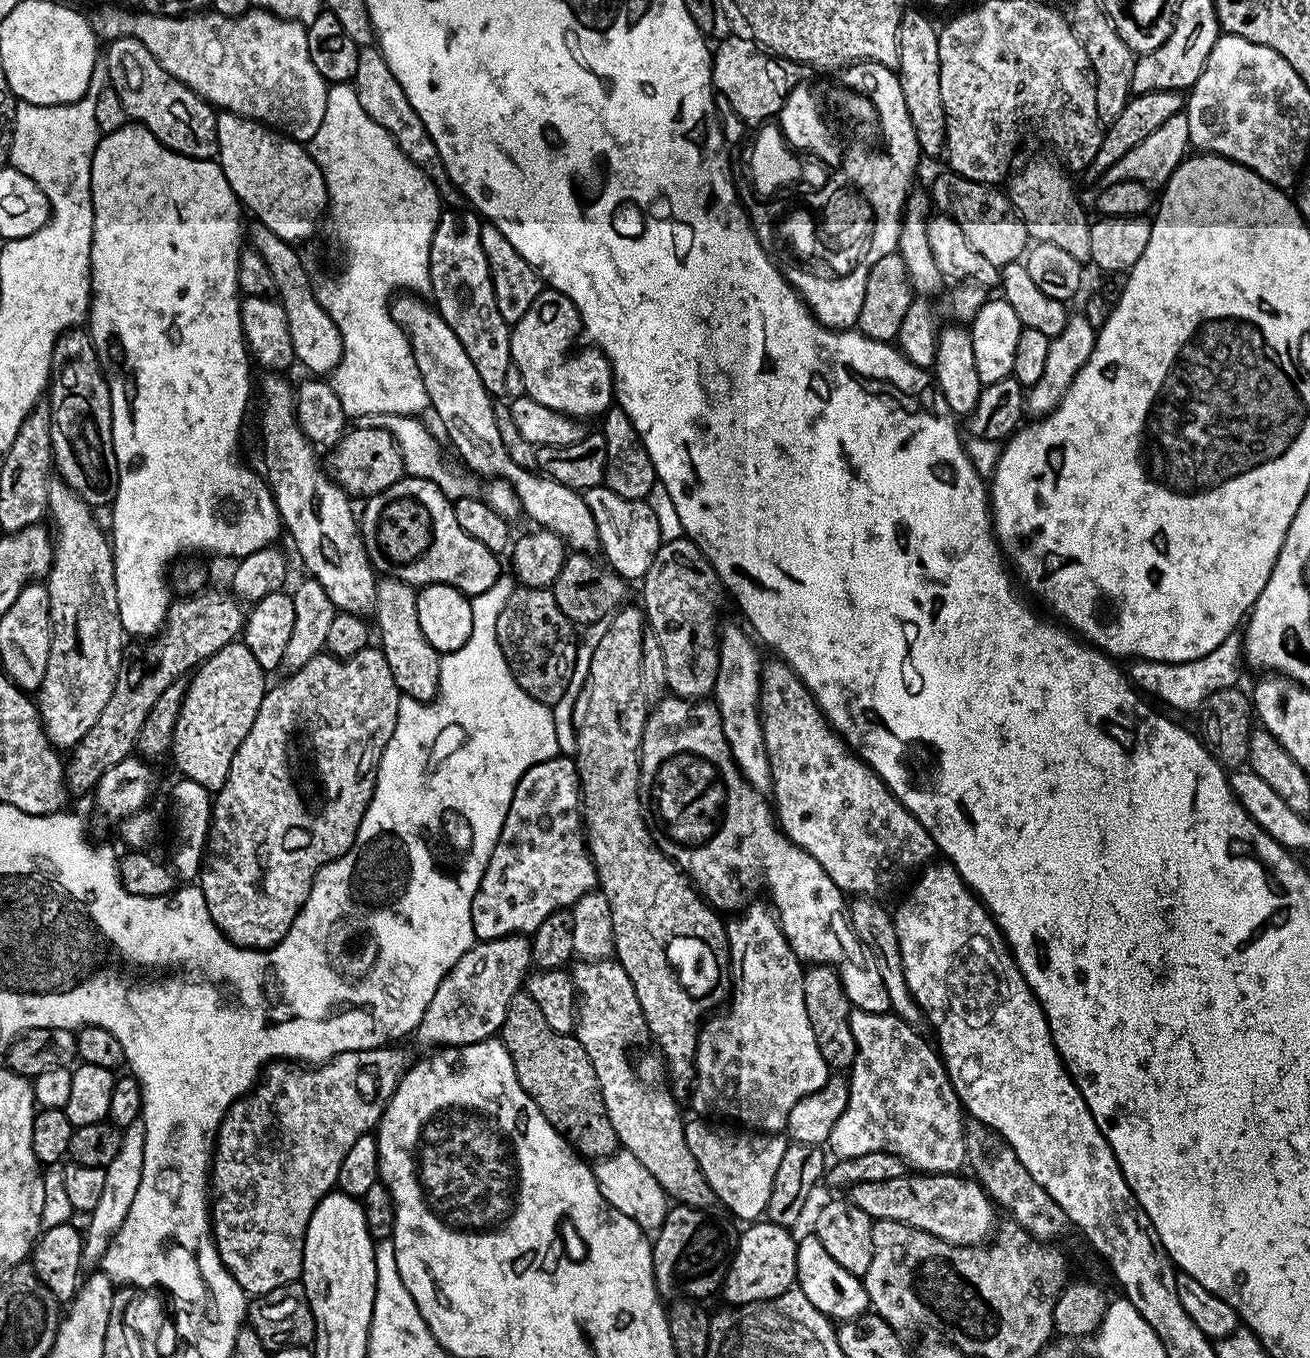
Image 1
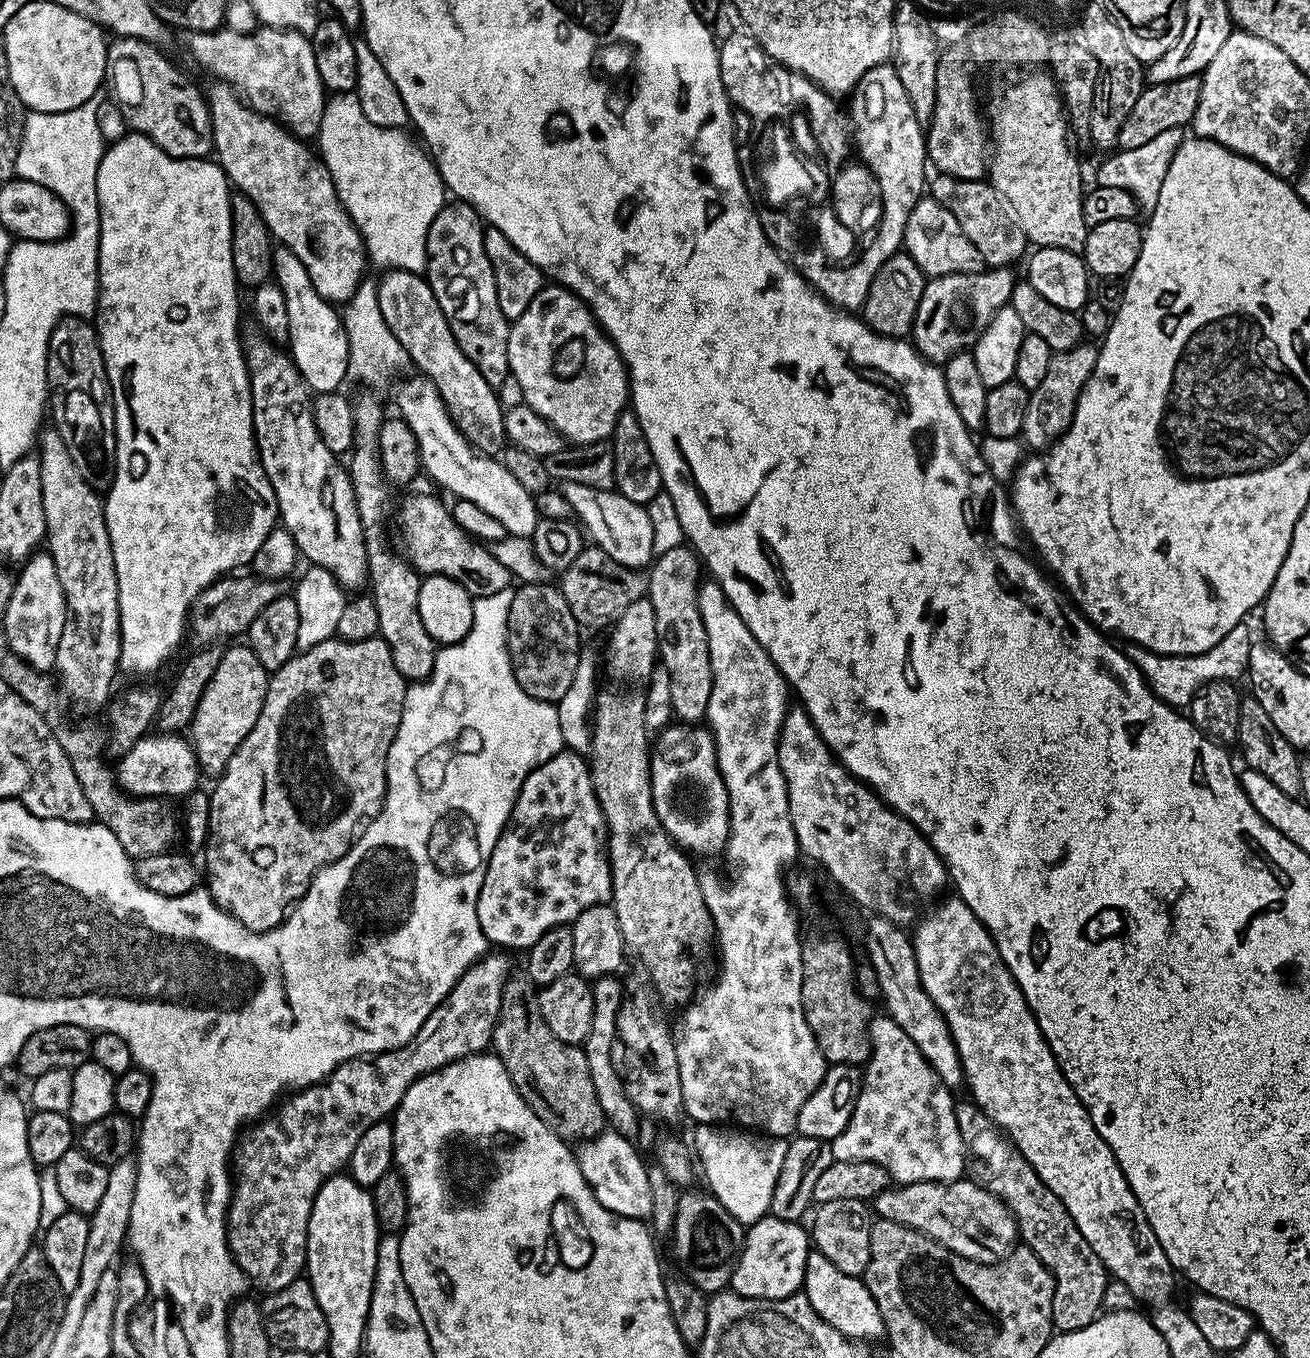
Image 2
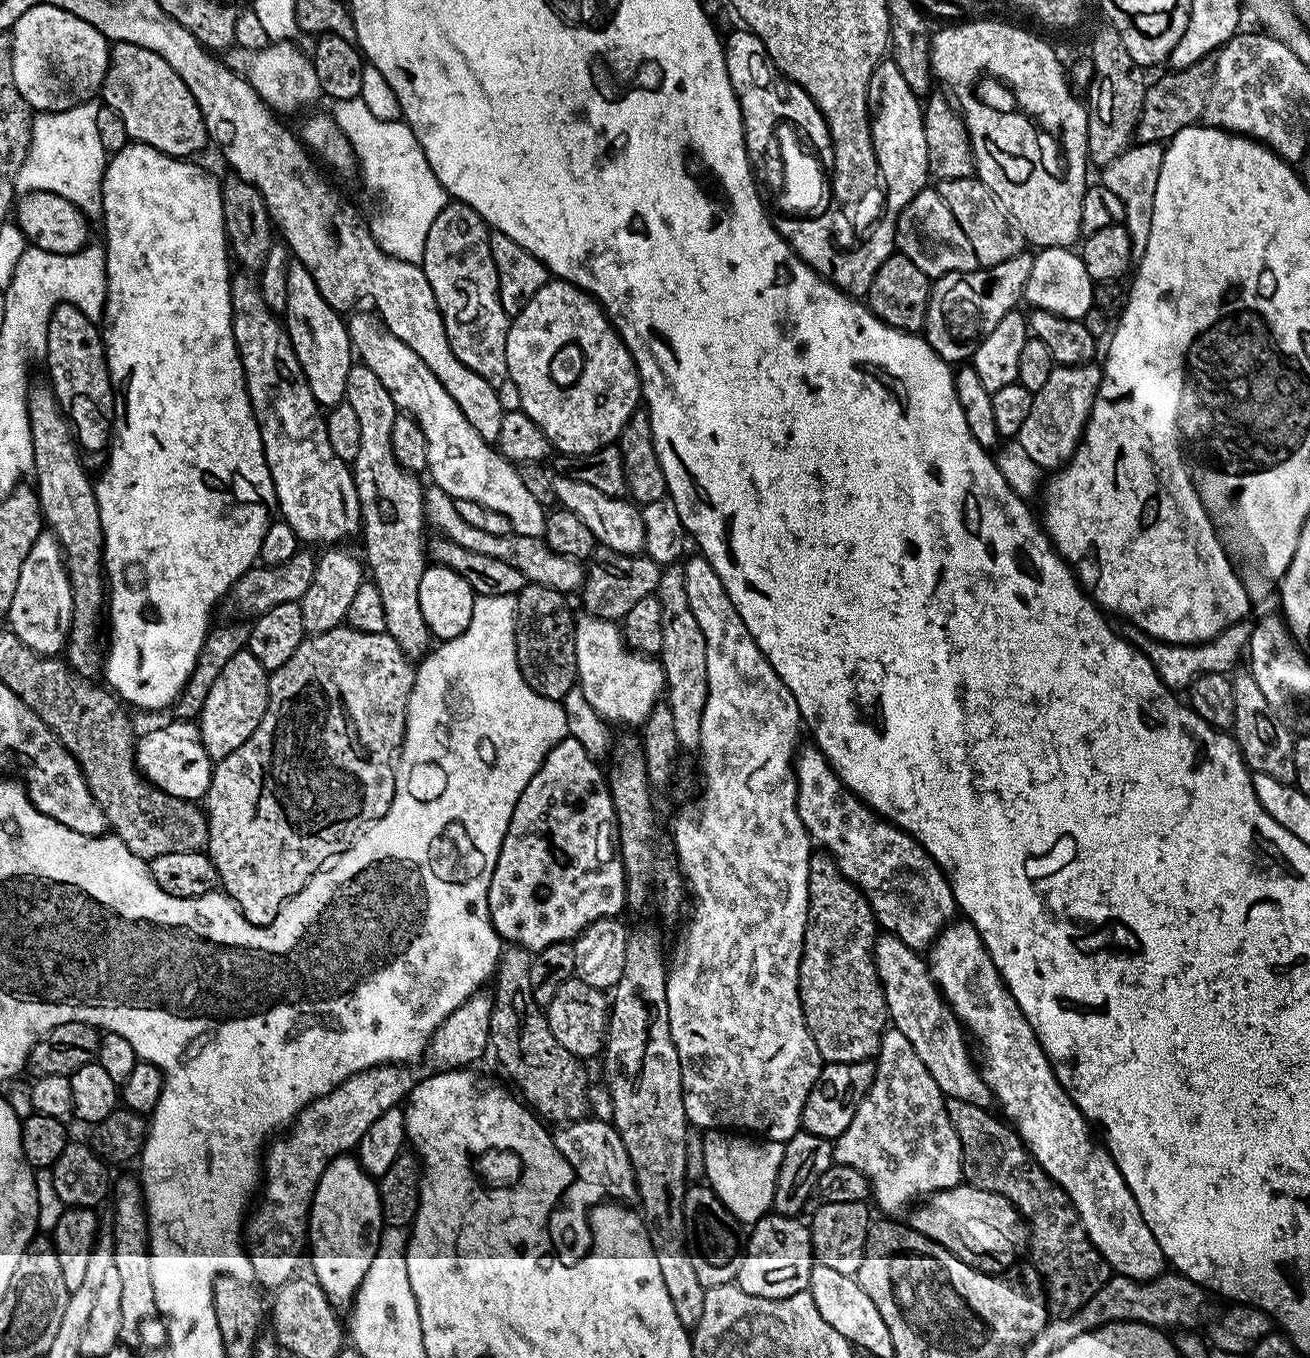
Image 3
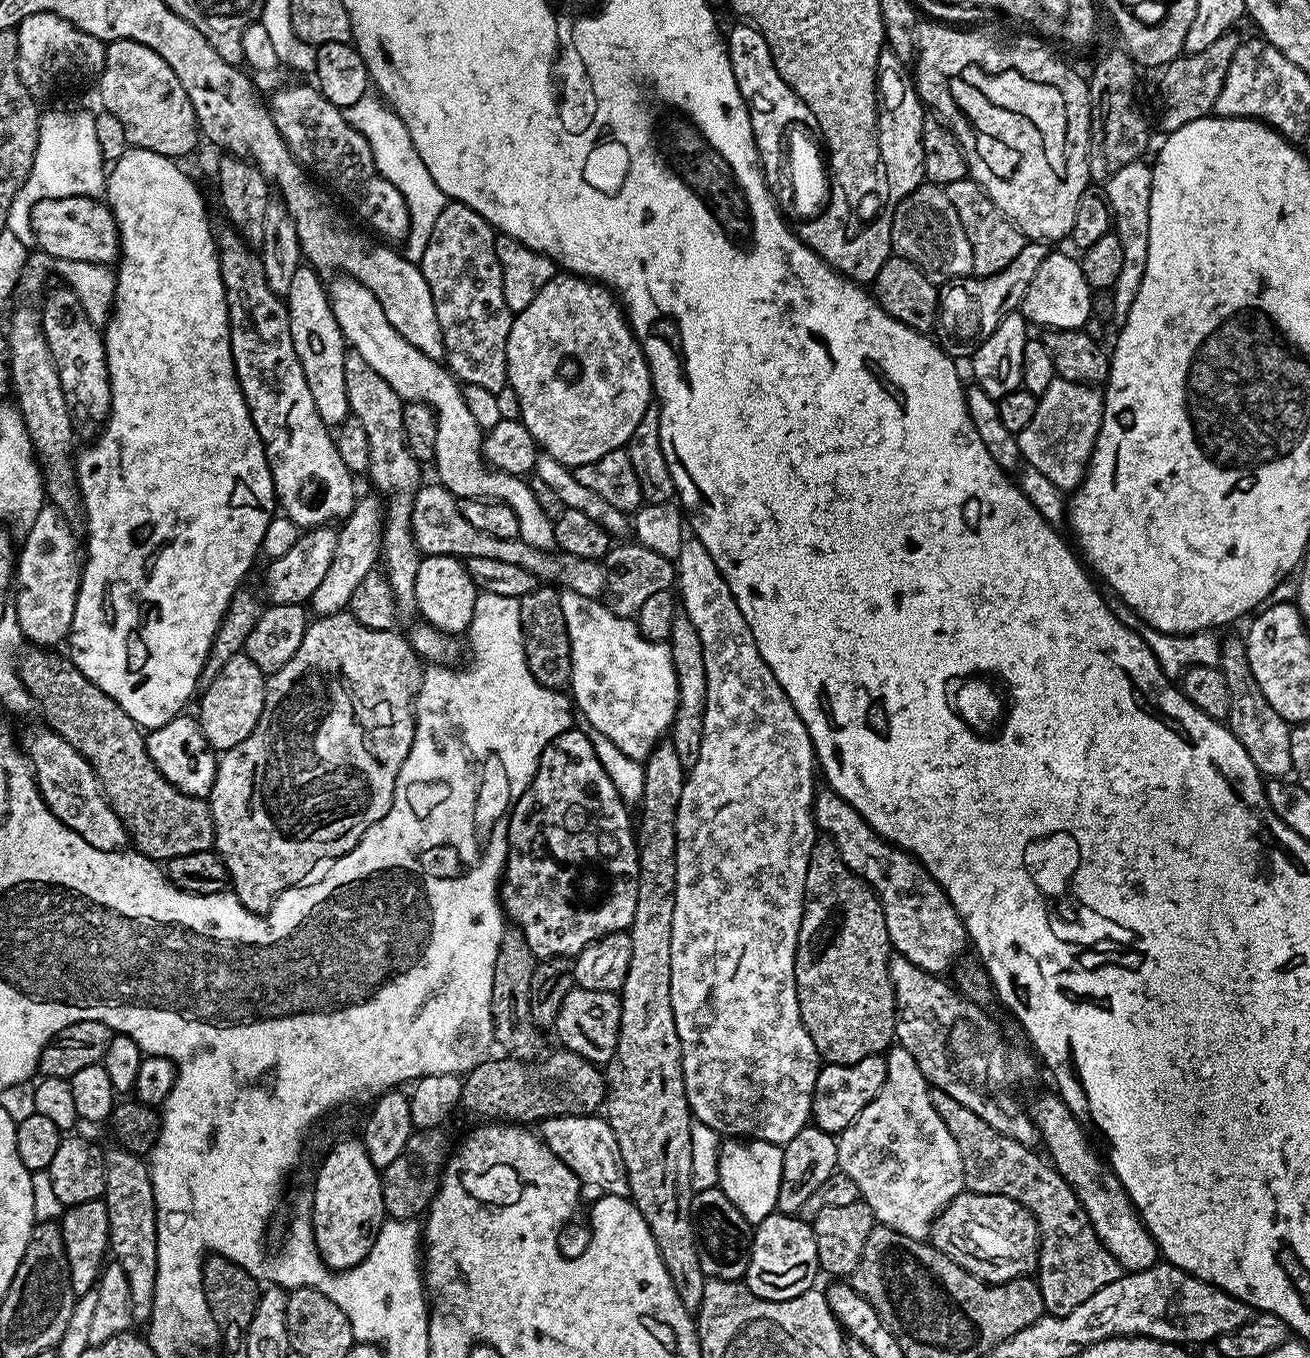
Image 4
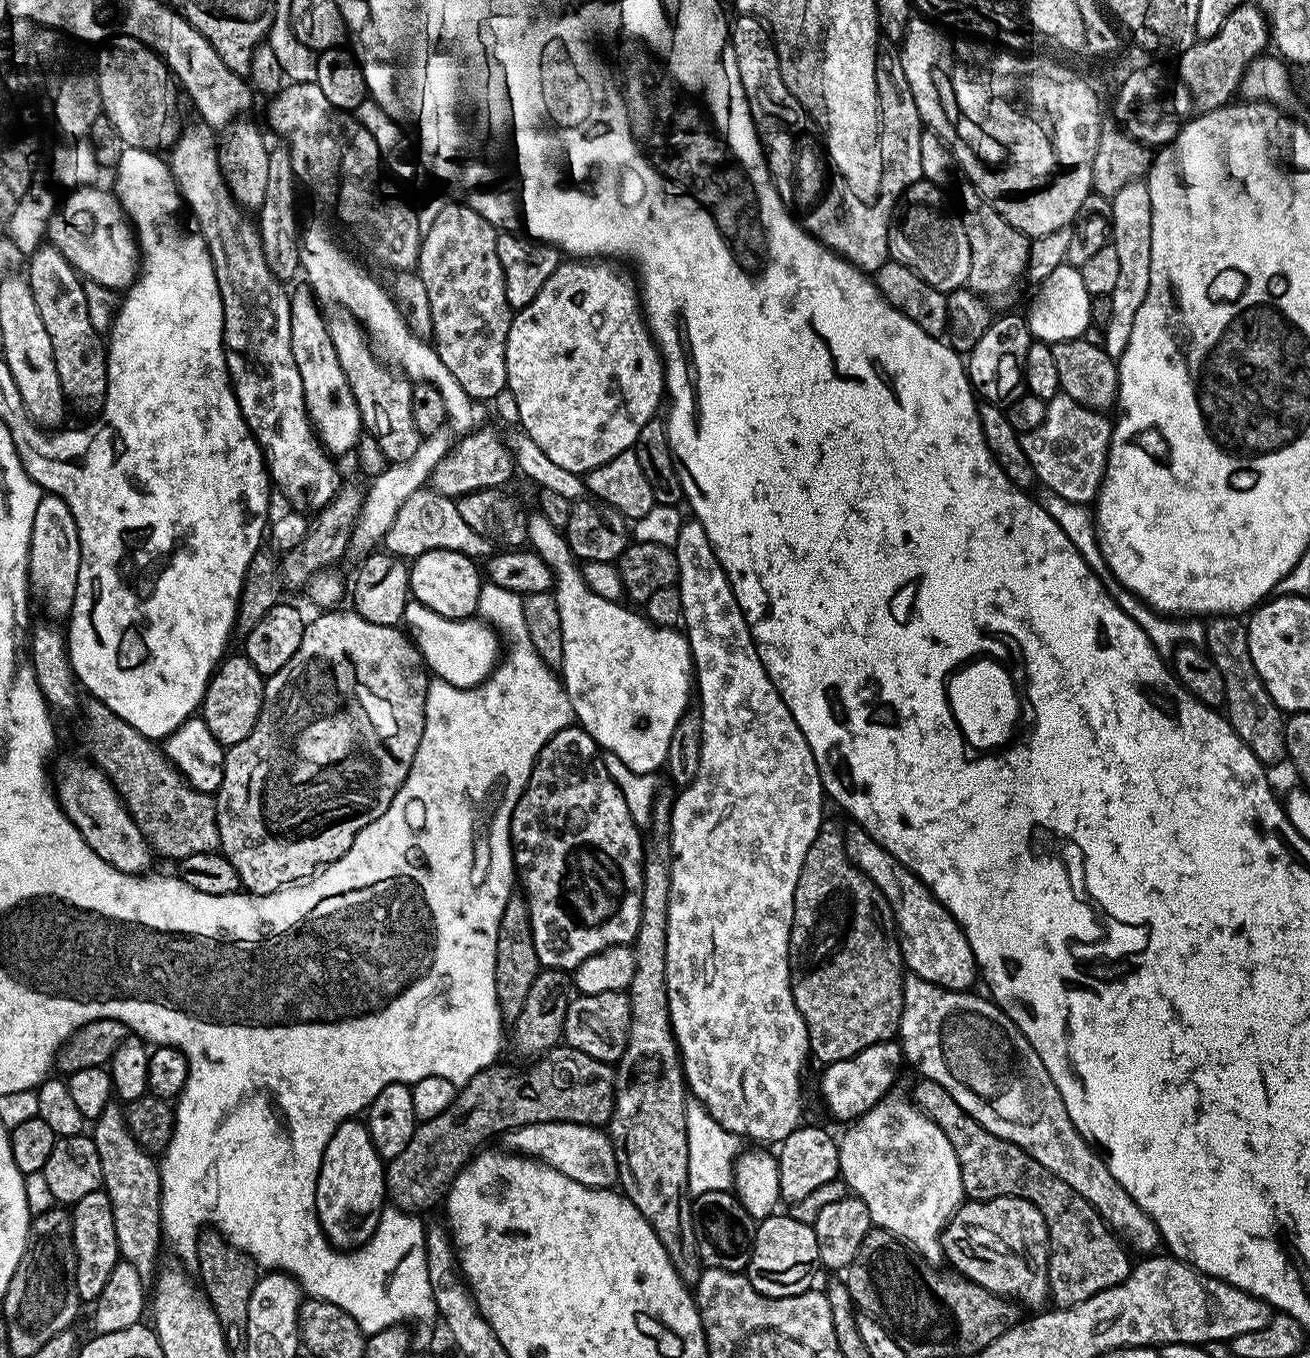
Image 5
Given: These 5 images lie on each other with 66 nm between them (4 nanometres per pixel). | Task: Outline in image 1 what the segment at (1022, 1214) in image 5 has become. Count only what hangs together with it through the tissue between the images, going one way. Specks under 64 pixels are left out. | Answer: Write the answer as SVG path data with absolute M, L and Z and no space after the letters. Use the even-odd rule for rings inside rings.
M933 1172L905 1174L889 1178L886 1182L862 1182L851 1188L850 1199L854 1206L858 1206L858 1210L866 1210L866 1214L874 1222L902 1222L951 1244L982 1244L993 1235L997 1227L997 1209L988 1199L984 1187L977 1184L975 1179L965 1176Z

